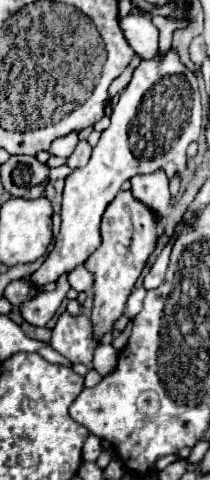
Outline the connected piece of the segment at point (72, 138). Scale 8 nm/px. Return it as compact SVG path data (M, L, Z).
M68 134L66 138L54 140L54 142L52 142L52 146L50 146L50 150L48 150L48 154L50 154L50 156L68 158L68 156L74 152L76 144L78 144L78 136L76 136L76 134Z

